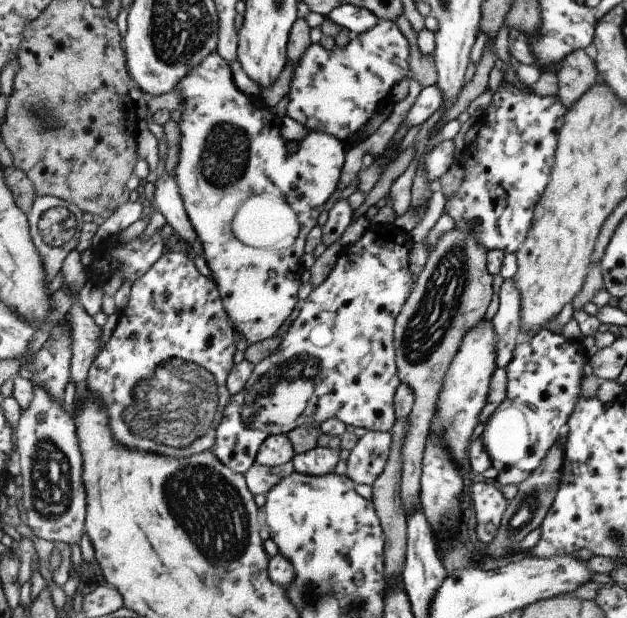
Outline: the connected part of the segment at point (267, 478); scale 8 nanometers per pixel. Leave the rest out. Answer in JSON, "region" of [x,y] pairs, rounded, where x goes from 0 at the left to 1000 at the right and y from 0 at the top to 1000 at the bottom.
{"region":[[[467,744],[442,757],[421,754],[408,746],[404,756],[399,756],[397,762],[389,765],[389,770],[394,773],[396,785],[405,801],[418,798],[423,803],[448,775],[464,769],[470,761]]]}

